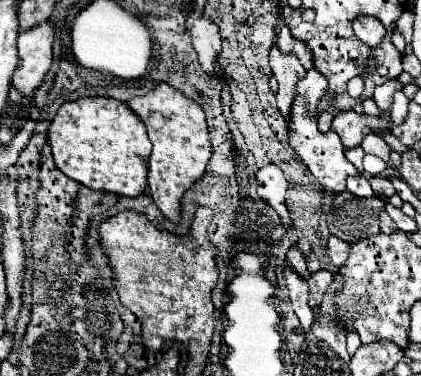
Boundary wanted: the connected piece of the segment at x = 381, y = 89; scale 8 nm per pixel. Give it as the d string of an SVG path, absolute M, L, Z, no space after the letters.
M395 78L395 80L387 80L387 84L381 84L375 88L375 94L373 94L373 100L375 104L381 108L381 110L387 110L391 106L391 100L393 100L393 92L395 90L401 90L401 82Z

